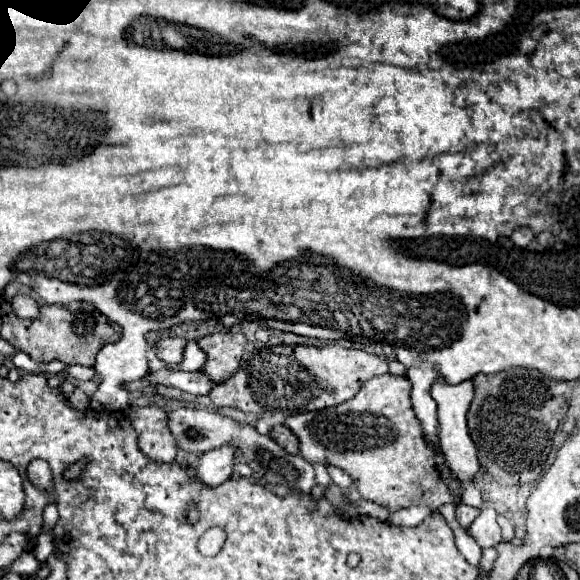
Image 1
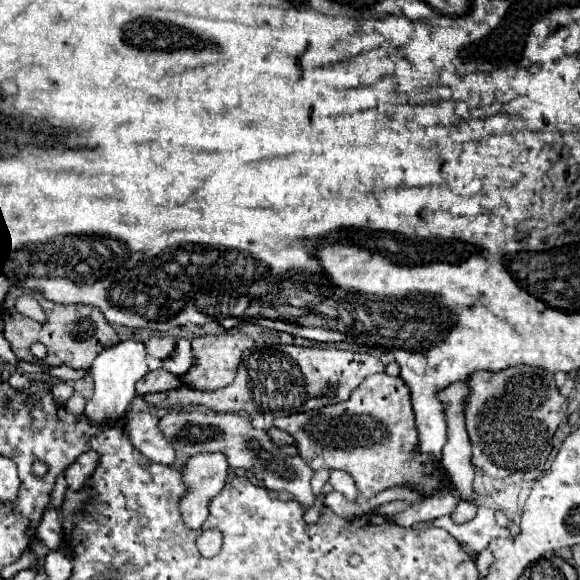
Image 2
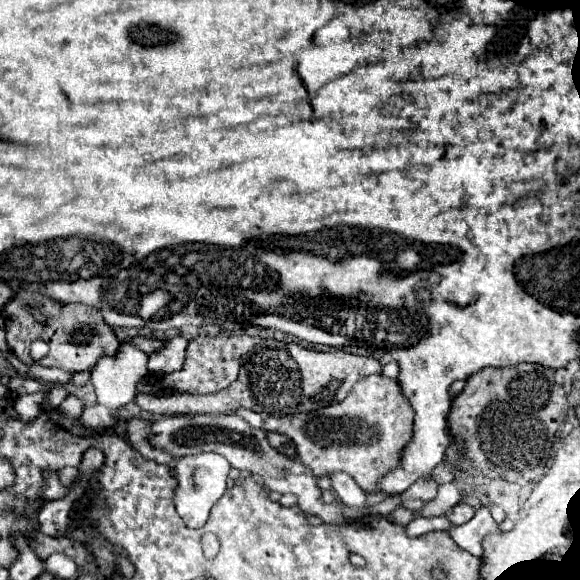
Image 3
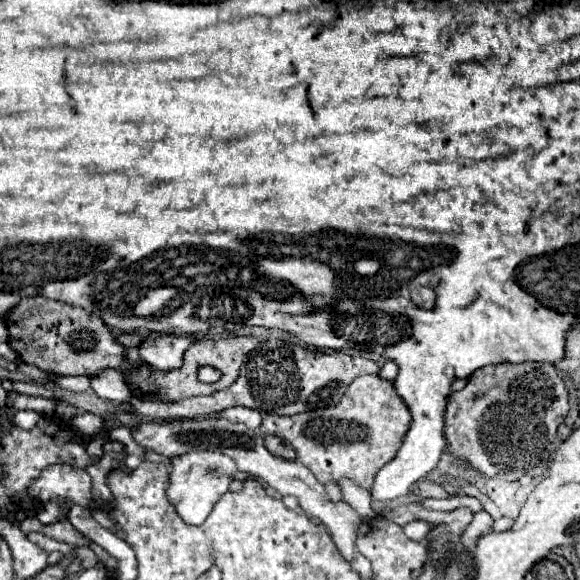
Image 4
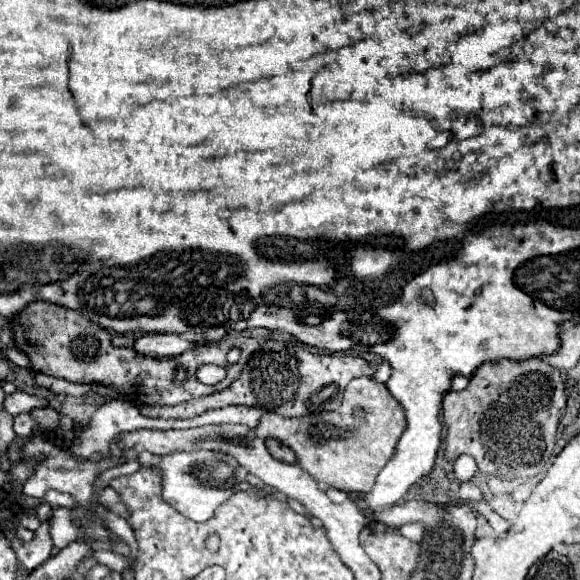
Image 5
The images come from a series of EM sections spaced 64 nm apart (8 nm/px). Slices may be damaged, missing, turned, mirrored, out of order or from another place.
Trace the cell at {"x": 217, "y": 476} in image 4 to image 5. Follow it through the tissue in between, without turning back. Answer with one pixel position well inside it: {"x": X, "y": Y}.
{"x": 181, "y": 473}

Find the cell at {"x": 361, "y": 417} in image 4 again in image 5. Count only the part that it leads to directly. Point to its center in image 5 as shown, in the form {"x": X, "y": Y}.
{"x": 351, "y": 464}

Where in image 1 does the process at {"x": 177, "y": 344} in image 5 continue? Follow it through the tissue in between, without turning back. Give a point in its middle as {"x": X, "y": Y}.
{"x": 194, "y": 358}

